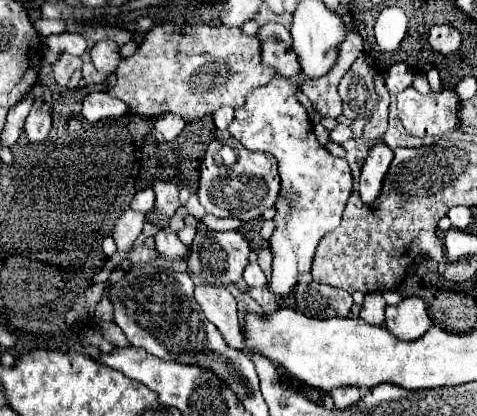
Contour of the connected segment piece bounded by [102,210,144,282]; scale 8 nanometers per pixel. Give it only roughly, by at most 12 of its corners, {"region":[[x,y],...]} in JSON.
{"region":[[126,210],[114,226],[118,254],[102,270],[104,282],[128,258],[142,232],[144,214]]}

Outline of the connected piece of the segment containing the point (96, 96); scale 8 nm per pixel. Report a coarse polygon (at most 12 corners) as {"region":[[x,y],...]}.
{"region":[[92,92],[82,102],[88,122],[120,118],[124,102],[106,92]]}

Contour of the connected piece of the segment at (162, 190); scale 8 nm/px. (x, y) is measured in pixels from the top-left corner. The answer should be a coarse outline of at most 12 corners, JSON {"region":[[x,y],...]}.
{"region":[[156,182],[154,212],[172,218],[178,188],[172,182]]}

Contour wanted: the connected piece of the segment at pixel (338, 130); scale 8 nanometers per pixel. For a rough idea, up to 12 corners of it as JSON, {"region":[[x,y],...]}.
{"region":[[336,124],[330,132],[330,140],[344,144],[352,138],[352,128]]}

